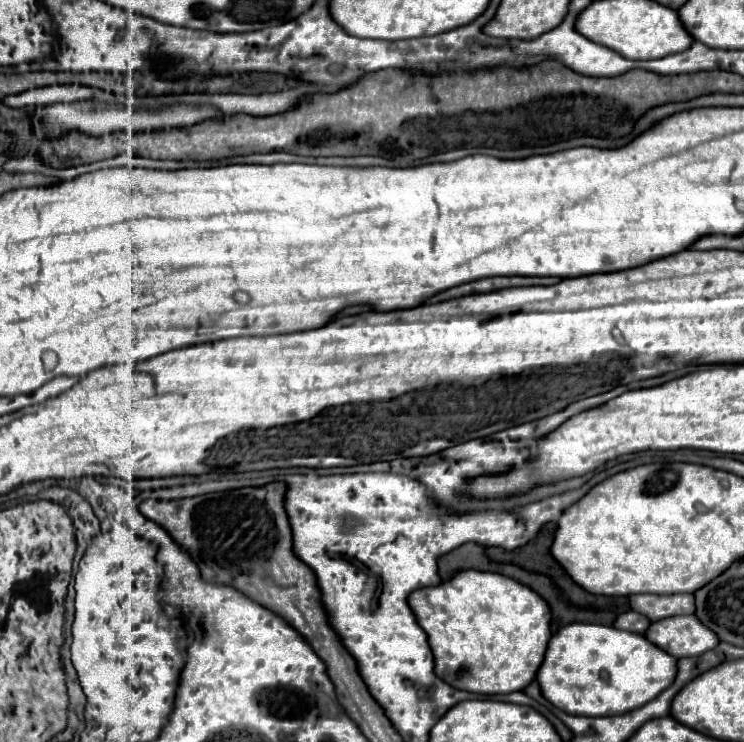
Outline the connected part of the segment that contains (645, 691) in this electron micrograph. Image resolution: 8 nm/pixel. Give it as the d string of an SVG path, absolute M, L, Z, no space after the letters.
M571 623L561 627L549 641L537 681L543 697L565 713L617 715L643 707L671 685L675 659L653 647L643 635L595 623Z

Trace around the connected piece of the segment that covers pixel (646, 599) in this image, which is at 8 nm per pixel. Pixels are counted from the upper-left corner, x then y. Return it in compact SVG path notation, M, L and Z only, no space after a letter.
M629 595L629 605L633 611L643 613L649 621L659 621L673 615L691 615L691 595Z

